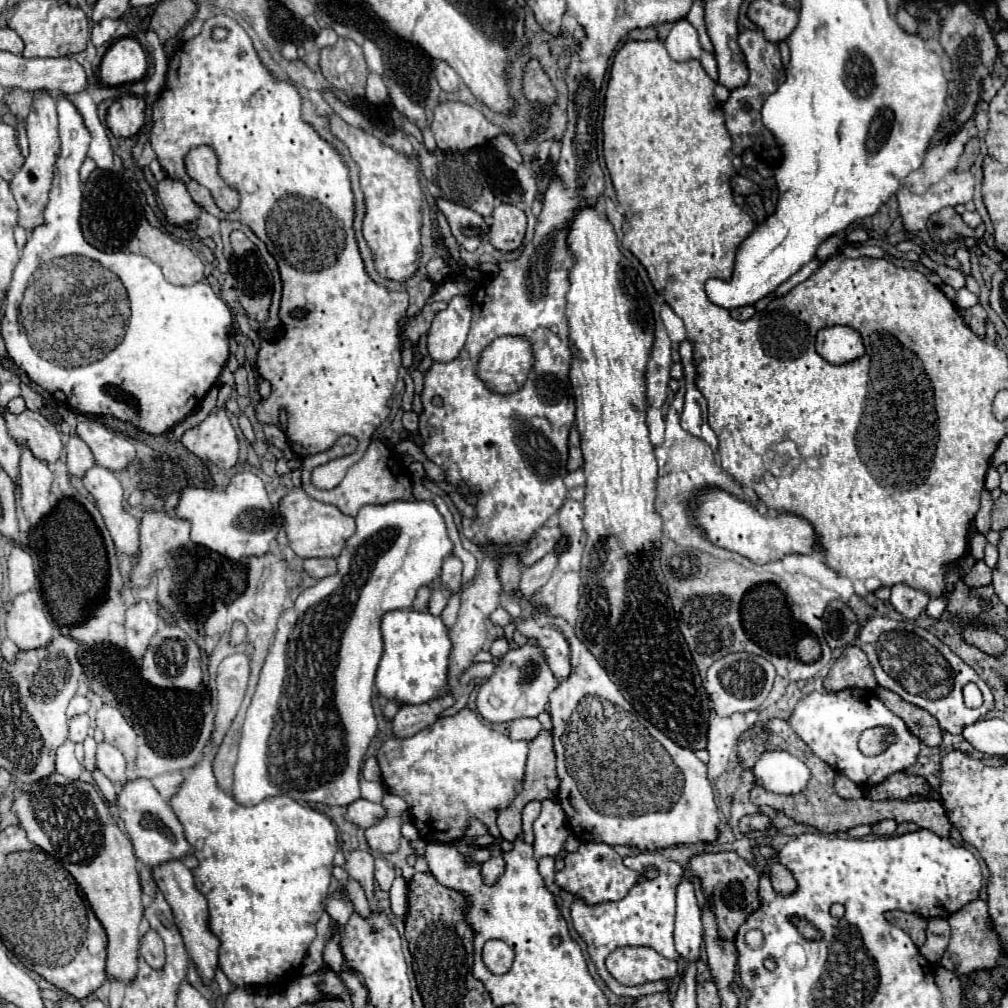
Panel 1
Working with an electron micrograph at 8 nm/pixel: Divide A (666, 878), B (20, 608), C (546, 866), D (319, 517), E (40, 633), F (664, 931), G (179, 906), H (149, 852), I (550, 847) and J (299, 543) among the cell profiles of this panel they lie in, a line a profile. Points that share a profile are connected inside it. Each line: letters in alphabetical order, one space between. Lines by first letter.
A F
B E
C
D J
G
H
I

